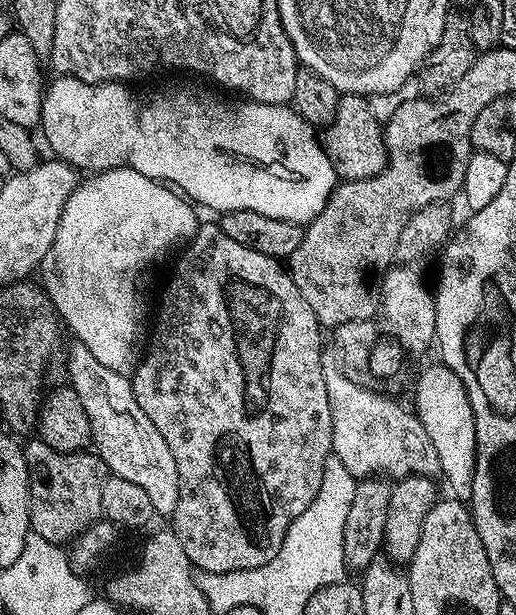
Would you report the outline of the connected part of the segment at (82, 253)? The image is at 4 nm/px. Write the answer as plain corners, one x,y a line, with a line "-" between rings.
112,167
109,171
91,174
83,178
68,197
60,225
56,225
54,244
42,259
40,286
58,312
59,320
74,330
75,337
86,346
83,347
85,354
96,357
100,365
125,376
138,366
148,335
146,303
138,288
142,270
152,266
158,255
172,250
177,243
185,244
194,238
200,226
197,213
177,190
157,179
144,177
131,167

